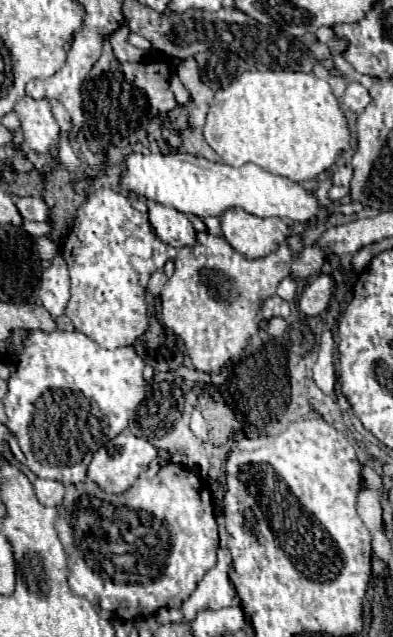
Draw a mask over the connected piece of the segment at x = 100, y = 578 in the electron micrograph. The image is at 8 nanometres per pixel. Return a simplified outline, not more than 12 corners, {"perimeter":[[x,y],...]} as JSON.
{"perimeter":[[197,473],[68,489],[72,593],[126,621],[216,565]]}

